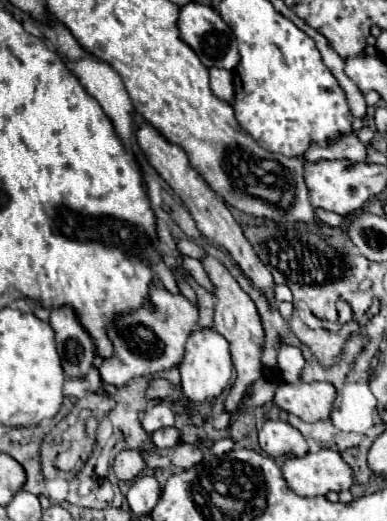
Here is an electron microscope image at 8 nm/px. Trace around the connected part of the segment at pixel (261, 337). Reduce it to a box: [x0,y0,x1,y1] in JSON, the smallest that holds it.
[201,257,265,411]

